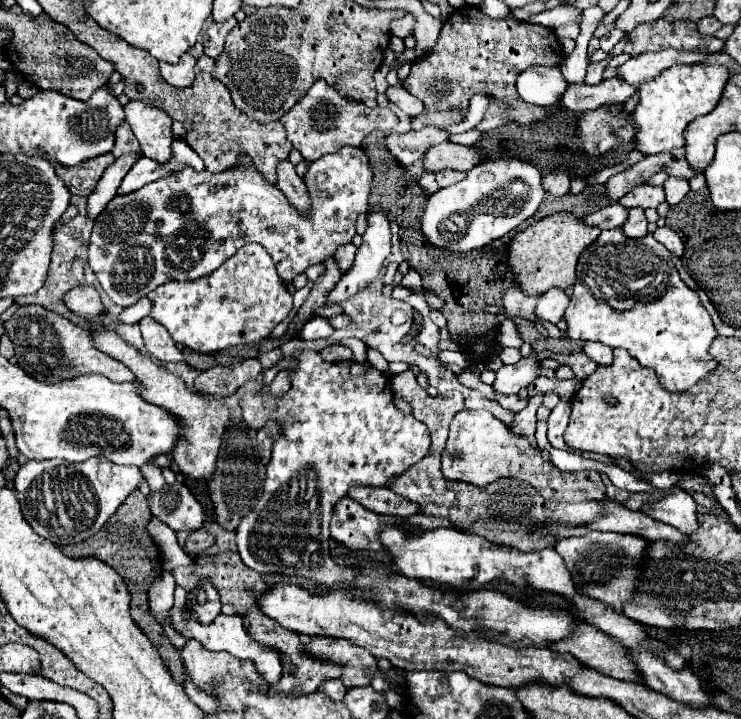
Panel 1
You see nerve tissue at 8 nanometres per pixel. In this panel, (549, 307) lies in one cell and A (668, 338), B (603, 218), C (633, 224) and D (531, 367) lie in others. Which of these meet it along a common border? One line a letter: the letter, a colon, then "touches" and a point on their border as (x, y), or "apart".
A: touches (567, 307)
B: apart
C: apart
D: apart

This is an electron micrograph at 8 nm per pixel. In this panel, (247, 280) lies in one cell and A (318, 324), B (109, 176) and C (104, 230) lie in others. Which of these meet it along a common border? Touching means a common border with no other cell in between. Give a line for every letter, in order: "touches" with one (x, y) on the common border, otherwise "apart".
A: apart
B: apart
C: touches (223, 263)

